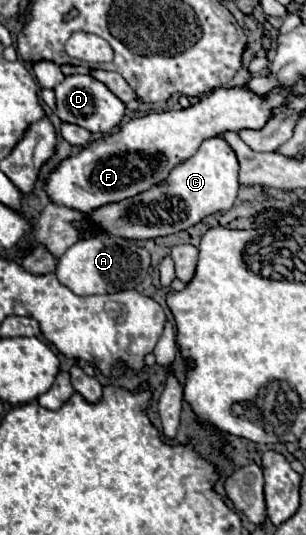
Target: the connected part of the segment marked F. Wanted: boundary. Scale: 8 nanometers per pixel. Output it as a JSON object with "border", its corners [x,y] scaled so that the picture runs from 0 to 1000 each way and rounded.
{"border":[[[712,164],[686,179],[660,179],[647,194],[582,206],[582,209],[497,209],[458,221],[431,221],[418,232],[392,236],[386,247],[353,250],[327,262],[294,265],[261,277],[255,288],[203,299],[144,340],[144,355],[163,374],[190,385],[242,389],[255,396],[301,396],[353,378],[386,378],[477,351],[523,344],[542,336],[556,314],[614,299],[660,262],[712,254],[745,243],[791,239],[856,239],[882,221],[882,202],[902,202],[928,191],[935,172],[902,164],[856,187],[856,179],[830,179],[804,172],[804,164]]]}

